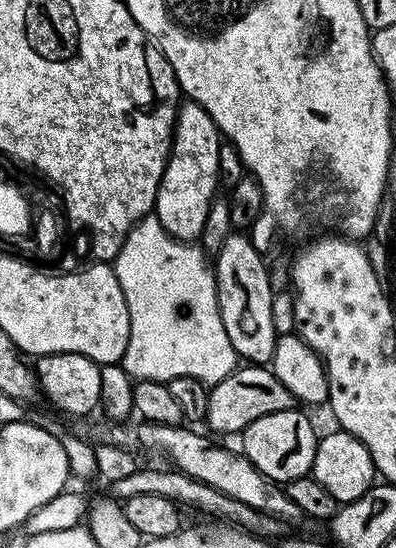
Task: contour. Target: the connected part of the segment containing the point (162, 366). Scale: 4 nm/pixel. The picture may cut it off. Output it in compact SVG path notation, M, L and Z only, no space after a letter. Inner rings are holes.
M146 217L129 230L123 249L117 254L115 270L129 314L129 340L120 362L126 374L134 380L150 379L160 383L191 377L212 385L237 370L239 356L231 345L231 337L227 337L227 329L223 329L223 317L217 304L215 271L200 246L173 239L156 218Z

